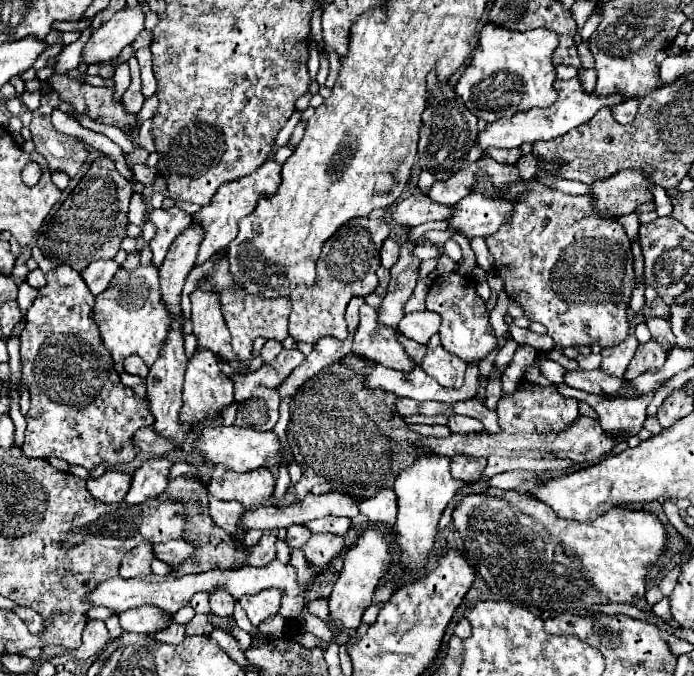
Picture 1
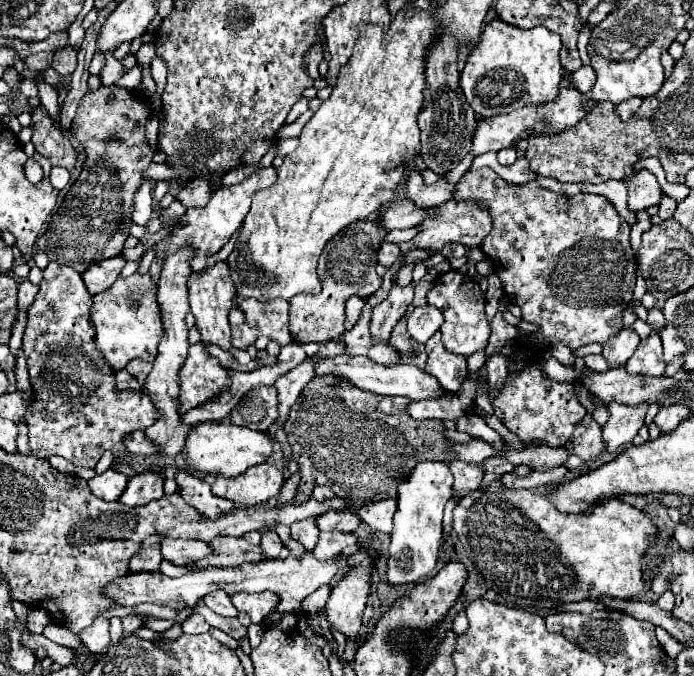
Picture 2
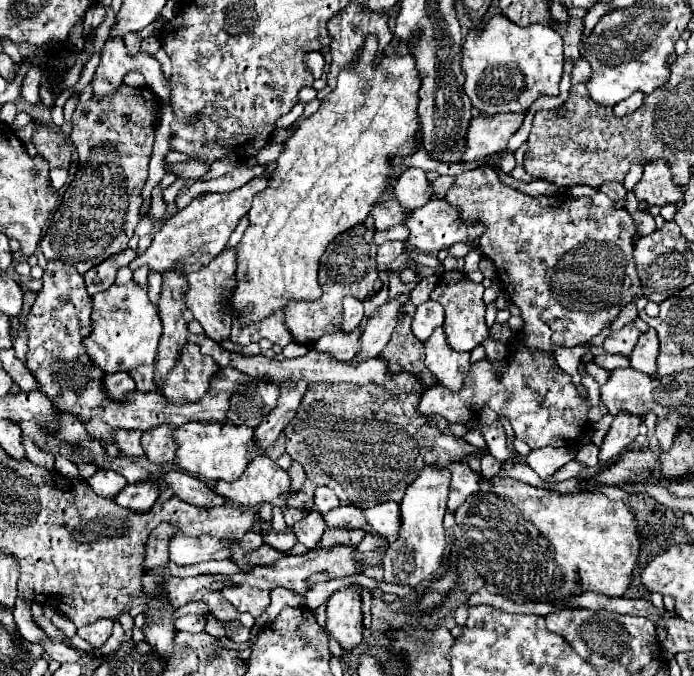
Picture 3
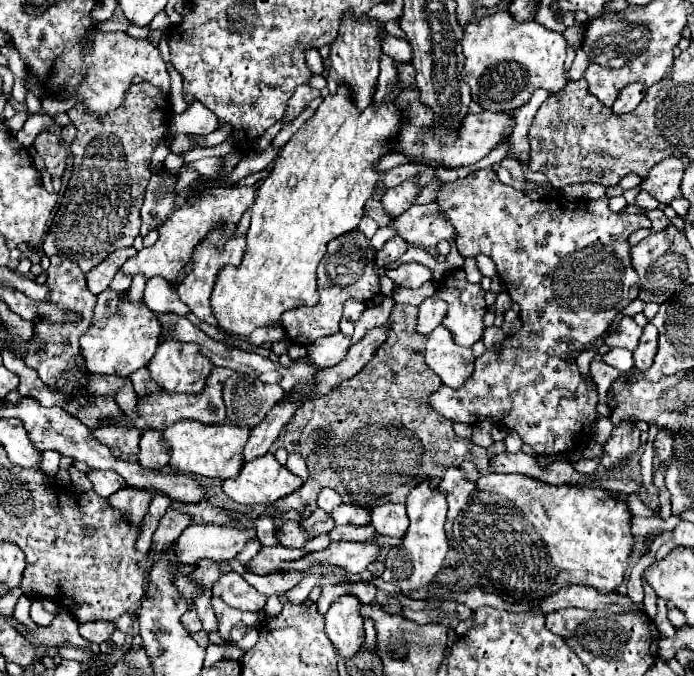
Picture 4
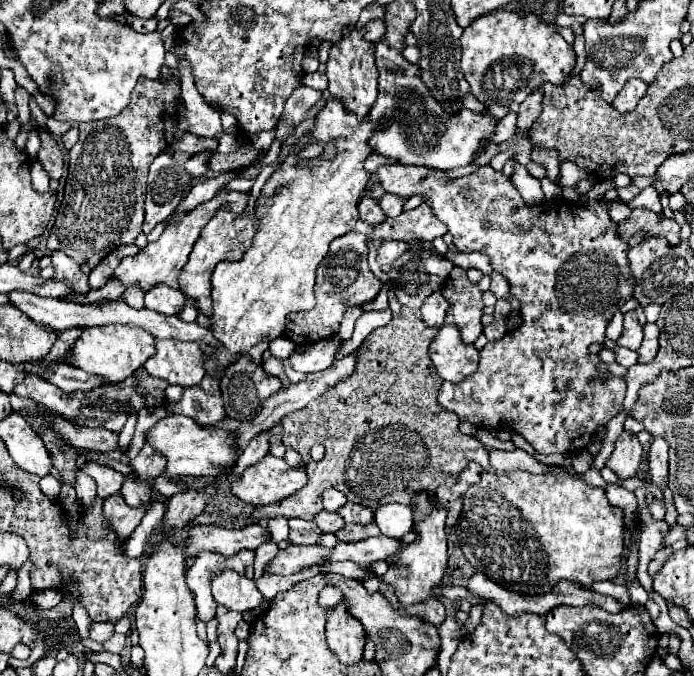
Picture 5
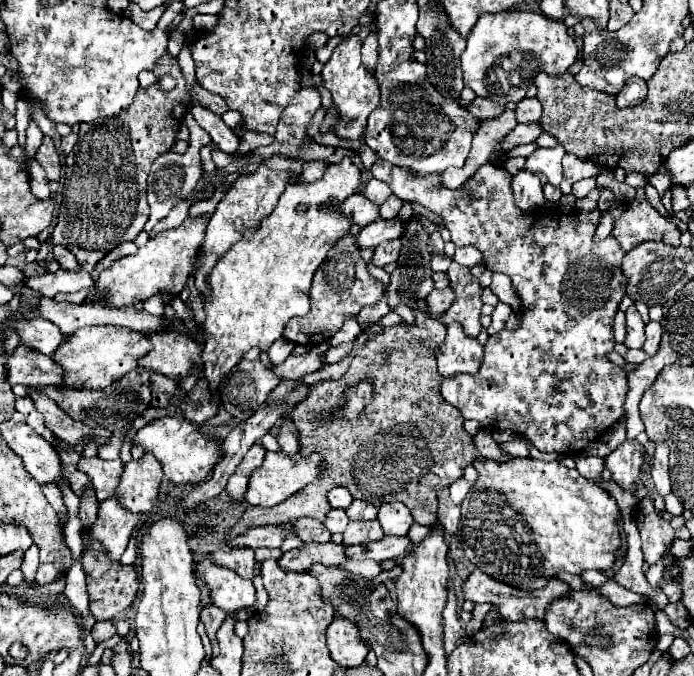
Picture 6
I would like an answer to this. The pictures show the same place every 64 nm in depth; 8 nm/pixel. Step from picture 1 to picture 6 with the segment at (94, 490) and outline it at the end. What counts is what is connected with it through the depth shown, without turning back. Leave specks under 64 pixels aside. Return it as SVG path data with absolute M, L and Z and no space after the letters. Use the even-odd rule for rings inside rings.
M94 456L94 458L80 458L78 470L88 474L88 478L94 482L96 496L102 502L116 494L124 466L120 460L106 462L106 460L100 460L98 456Z

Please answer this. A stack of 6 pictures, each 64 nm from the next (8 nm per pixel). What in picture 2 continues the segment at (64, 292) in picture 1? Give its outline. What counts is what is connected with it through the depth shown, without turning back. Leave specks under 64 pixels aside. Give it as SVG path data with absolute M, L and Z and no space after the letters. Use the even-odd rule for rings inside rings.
M50 262L48 268L44 270L44 280L40 284L40 292L38 292L34 304L28 310L28 322L26 322L24 344L22 344L22 350L24 350L24 356L26 356L26 364L28 364L28 372L30 372L30 384L32 384L32 390L34 390L34 404L30 408L30 416L26 418L28 420L28 446L30 446L30 452L32 452L32 456L38 456L38 458L50 458L52 454L56 454L56 456L66 458L74 466L84 466L84 468L94 468L98 464L100 456L106 450L110 450L116 460L126 458L130 452L124 446L124 436L134 432L134 430L138 430L138 428L148 428L148 426L152 426L158 420L158 410L154 408L154 404L150 402L146 392L118 390L114 386L114 372L112 372L112 368L108 368L108 362L104 360L104 356L100 356L100 352L96 352L96 344L92 344L92 340L96 338L96 330L92 328L92 322L90 322L90 308L92 308L92 296L88 294L82 276L74 268Z

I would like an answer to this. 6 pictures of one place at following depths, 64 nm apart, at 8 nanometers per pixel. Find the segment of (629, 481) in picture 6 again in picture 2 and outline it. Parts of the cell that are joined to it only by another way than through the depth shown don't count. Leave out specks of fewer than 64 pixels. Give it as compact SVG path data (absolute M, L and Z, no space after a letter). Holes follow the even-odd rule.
M602 404L608 410L608 422L602 428L602 438L606 442L606 452L616 452L620 446L630 444L638 430L644 426L646 404L628 406L628 404Z

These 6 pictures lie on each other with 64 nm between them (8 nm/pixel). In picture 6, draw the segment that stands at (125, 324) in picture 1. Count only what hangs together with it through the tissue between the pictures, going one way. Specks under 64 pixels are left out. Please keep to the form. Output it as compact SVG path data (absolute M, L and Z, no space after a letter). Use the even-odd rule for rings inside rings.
M96 326L76 330L52 356L56 364L64 368L64 382L68 388L90 388L102 390L108 384L124 378L132 368L138 366L140 356L152 350L152 342L134 330L122 326Z

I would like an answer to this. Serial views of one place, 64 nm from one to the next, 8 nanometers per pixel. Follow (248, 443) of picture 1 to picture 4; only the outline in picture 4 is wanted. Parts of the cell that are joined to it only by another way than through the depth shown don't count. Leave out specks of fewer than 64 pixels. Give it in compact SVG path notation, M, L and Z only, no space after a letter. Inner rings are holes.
M182 420L164 430L164 440L170 444L170 466L174 472L208 476L208 478L236 478L244 466L244 446L250 436L250 428L232 424L202 424Z

